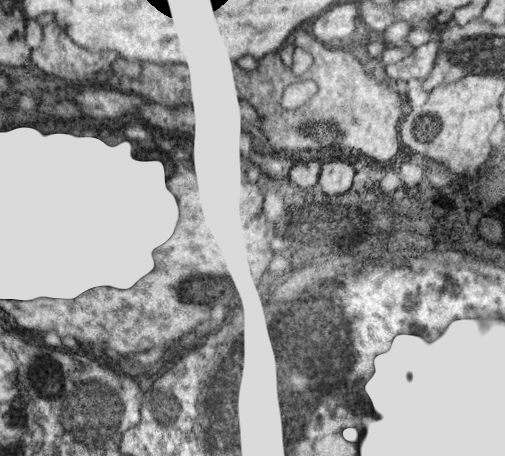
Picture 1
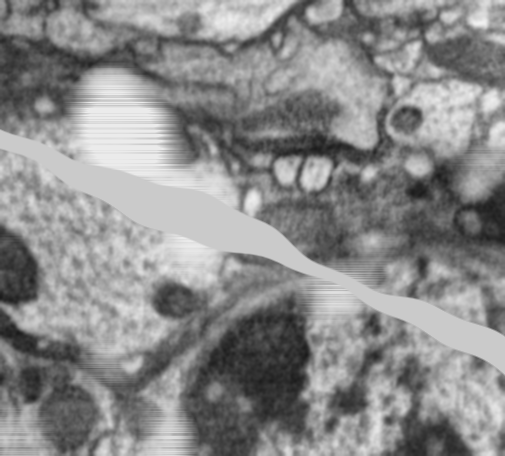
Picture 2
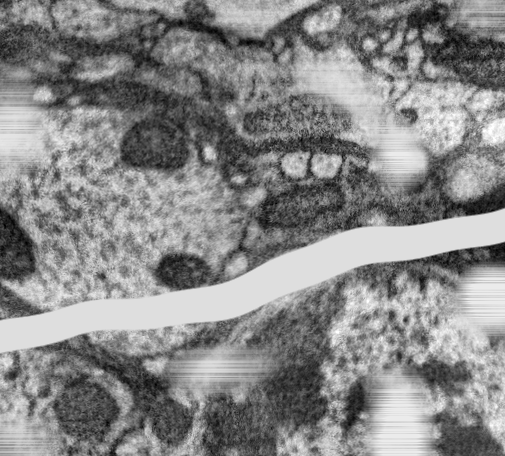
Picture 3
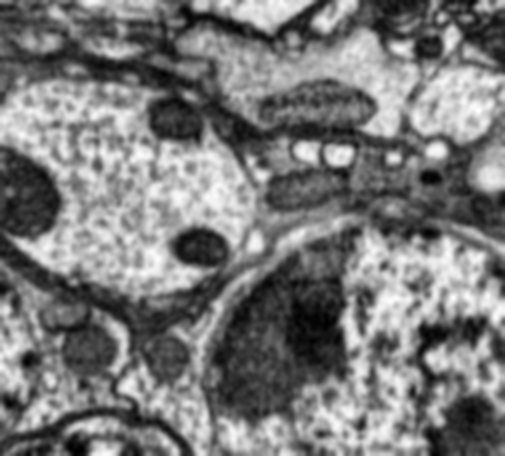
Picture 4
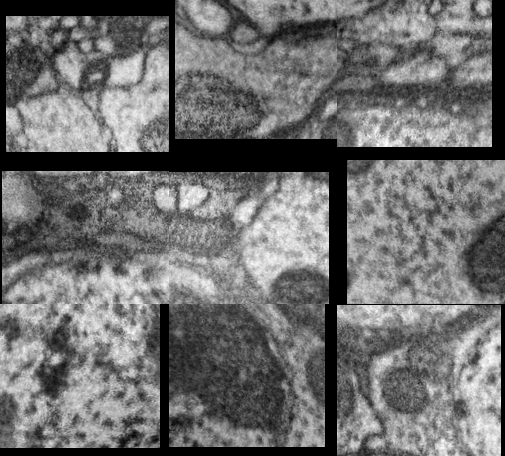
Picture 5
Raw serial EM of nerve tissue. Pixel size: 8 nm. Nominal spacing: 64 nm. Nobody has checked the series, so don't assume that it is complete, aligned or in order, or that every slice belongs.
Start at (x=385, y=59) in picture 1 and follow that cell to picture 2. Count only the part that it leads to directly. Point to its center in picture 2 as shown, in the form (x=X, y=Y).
(x=383, y=44)

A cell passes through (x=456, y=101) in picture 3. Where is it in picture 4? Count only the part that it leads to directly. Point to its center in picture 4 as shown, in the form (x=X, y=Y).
(x=460, y=102)

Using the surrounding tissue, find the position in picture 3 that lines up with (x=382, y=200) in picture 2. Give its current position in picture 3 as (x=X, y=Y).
(x=385, y=191)

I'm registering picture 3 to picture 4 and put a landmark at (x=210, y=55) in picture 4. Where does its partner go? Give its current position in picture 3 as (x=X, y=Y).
(x=192, y=60)

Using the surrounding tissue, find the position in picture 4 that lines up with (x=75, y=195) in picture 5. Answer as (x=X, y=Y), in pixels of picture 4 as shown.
(x=434, y=160)

